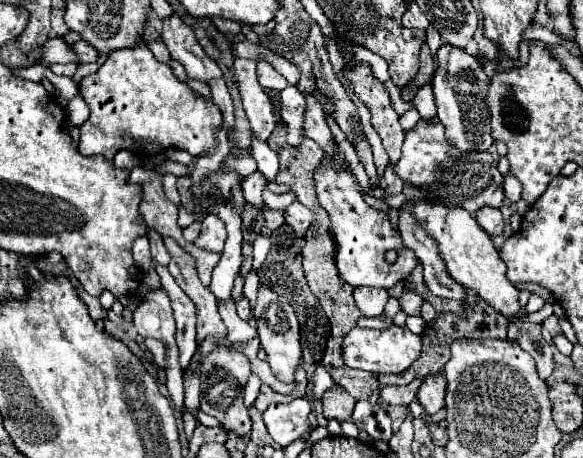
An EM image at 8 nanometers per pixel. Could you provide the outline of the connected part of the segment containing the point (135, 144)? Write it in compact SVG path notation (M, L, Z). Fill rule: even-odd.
M146 45L112 51L106 57L104 65L94 75L88 75L86 79L80 81L78 95L90 107L90 116L80 125L80 145L78 145L78 151L86 157L102 155L106 159L112 159L120 149L152 157L154 153L168 147L180 147L186 149L190 155L200 155L216 145L214 129L222 125L222 115L218 107L212 101L206 101L204 97L196 97L188 85L176 79L176 75L168 65L158 63L154 59L152 51Z

